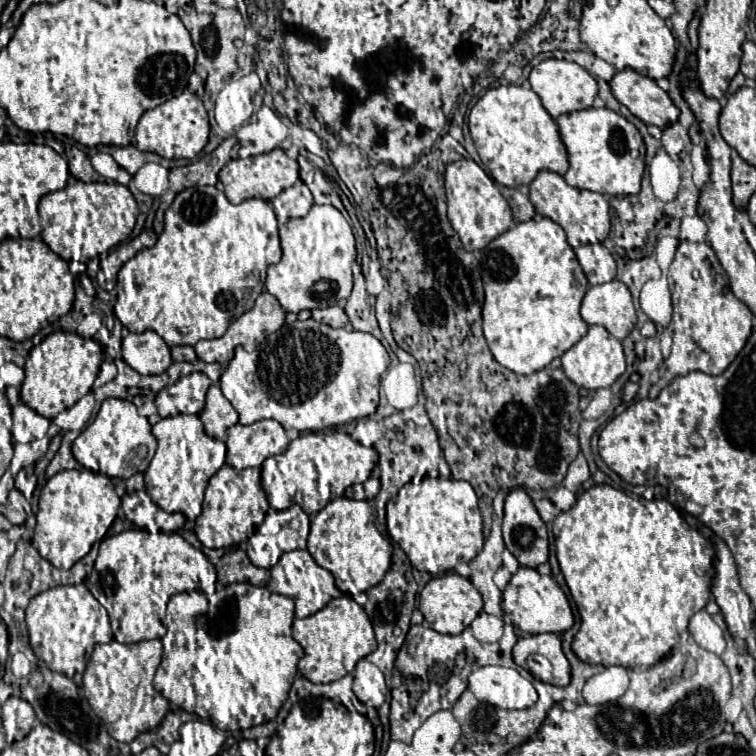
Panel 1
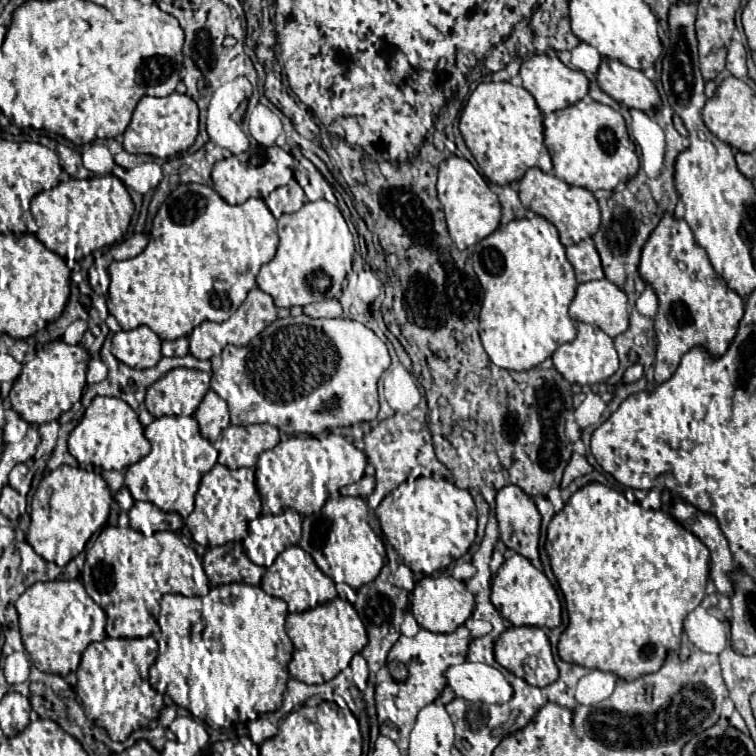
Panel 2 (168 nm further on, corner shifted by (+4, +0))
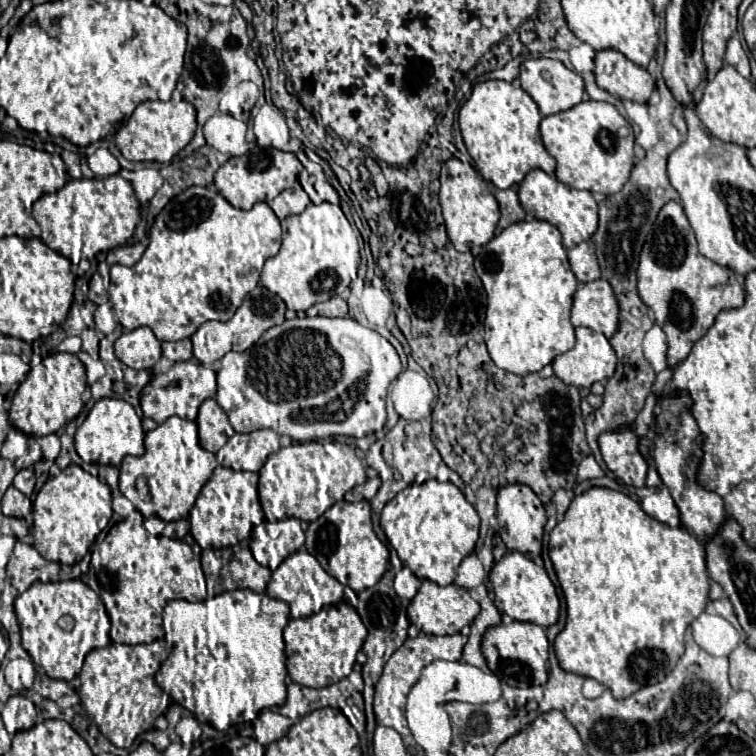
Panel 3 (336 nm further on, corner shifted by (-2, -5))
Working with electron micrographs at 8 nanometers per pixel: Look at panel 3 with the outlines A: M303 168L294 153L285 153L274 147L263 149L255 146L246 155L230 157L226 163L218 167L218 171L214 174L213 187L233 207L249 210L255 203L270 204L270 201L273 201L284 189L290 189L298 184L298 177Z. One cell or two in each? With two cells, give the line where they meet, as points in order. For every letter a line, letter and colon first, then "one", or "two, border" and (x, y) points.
A: one

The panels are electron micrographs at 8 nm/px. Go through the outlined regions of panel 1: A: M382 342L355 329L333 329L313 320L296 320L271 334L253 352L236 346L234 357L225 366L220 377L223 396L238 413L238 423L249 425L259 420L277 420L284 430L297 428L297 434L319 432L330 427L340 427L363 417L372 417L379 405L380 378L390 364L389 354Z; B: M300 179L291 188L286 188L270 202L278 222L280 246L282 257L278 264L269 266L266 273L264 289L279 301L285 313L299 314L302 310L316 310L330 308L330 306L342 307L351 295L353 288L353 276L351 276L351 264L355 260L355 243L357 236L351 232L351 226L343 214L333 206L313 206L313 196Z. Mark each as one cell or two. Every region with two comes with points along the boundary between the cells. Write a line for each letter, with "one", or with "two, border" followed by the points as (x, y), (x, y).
A: one
B: two, border (313, 206), (304, 215), (292, 217), (278, 225)

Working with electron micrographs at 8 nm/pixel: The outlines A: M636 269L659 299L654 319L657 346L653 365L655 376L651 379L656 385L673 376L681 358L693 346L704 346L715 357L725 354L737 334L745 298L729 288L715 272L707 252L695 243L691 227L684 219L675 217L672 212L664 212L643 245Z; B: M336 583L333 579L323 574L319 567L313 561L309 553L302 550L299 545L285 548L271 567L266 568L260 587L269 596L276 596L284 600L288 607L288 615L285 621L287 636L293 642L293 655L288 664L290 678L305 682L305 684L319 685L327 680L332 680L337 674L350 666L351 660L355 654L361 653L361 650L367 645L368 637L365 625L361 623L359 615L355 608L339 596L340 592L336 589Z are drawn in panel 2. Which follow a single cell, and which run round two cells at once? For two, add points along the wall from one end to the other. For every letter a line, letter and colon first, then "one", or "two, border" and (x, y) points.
A: one
B: two, border (338, 596), (323, 601), (309, 609), (288, 613)

